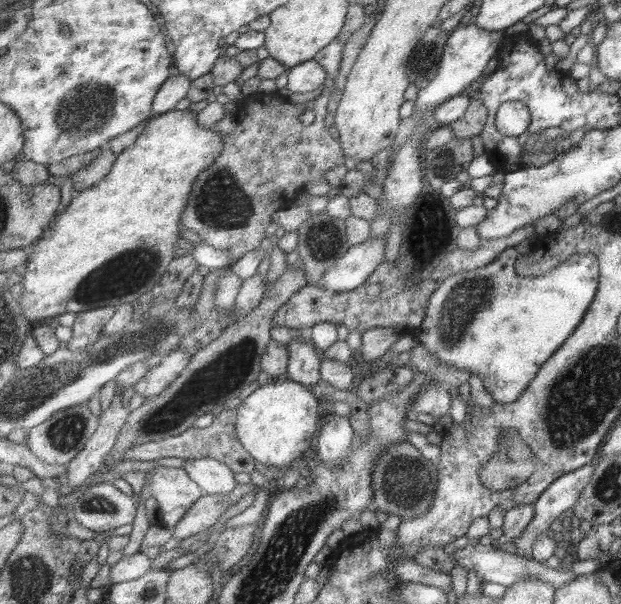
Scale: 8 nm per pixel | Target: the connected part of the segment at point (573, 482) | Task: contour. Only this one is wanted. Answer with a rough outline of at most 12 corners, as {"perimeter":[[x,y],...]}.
{"perimeter":[[595,461],[551,481],[531,503],[533,519],[513,542],[531,558],[535,536],[554,532],[588,483]]}

